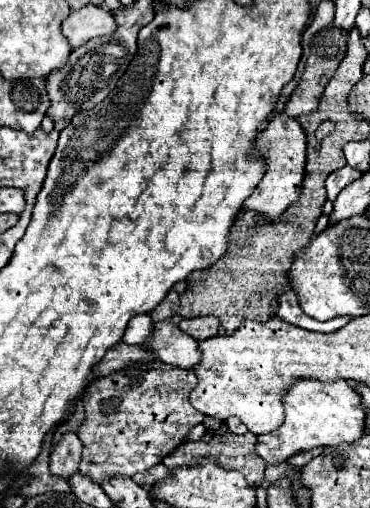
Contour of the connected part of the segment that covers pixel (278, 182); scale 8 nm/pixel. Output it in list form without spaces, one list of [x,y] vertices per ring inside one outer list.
[[[278,114],[274,116],[268,126],[260,132],[260,144],[266,144],[268,148],[268,170],[260,184],[256,186],[254,194],[244,202],[244,210],[252,208],[262,212],[268,220],[278,220],[278,216],[300,198],[302,194],[302,182],[304,182],[304,166],[306,166],[306,134],[298,120]]]

